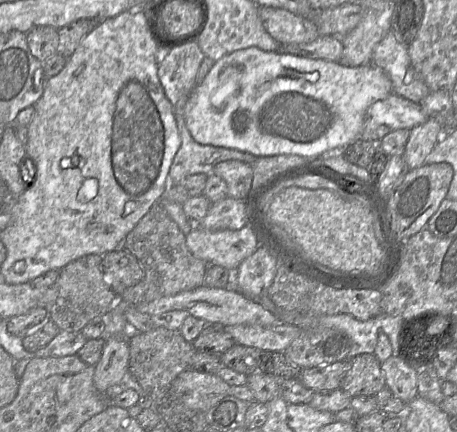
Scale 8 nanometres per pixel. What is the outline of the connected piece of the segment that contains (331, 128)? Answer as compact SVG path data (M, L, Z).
M248 47L214 62L185 103L184 119L192 138L212 145L248 152L256 157L298 155L319 157L323 152L361 139L367 109L392 92L387 74L373 64L347 66L339 62Z

